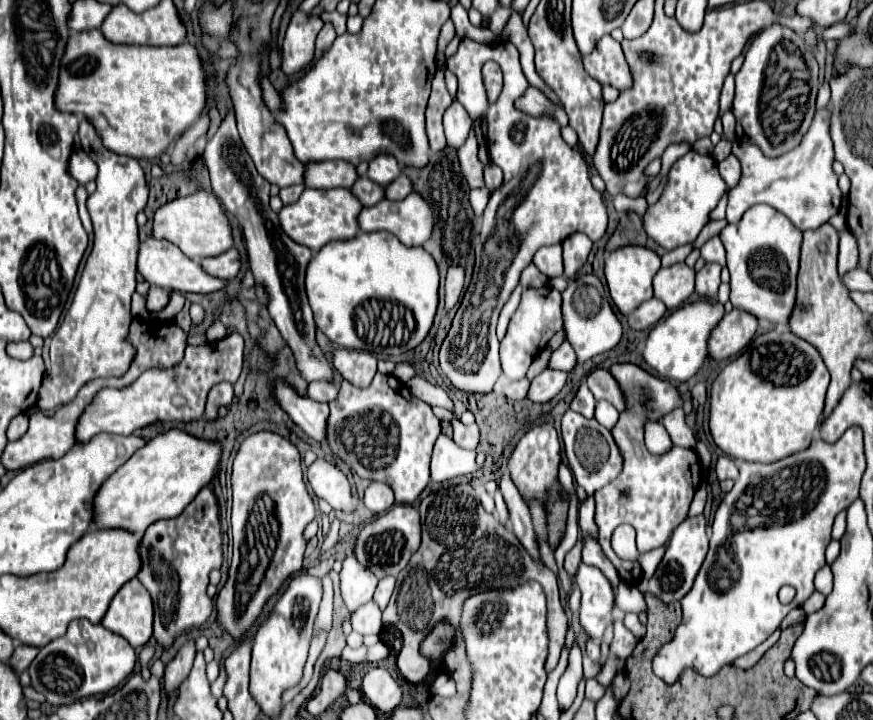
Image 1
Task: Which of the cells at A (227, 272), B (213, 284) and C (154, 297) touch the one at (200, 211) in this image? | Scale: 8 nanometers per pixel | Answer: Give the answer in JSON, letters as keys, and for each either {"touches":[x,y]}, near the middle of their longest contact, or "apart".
{"A":{"touches":[216,255]},"B":{"touches":[177,248]},"C":"apart"}

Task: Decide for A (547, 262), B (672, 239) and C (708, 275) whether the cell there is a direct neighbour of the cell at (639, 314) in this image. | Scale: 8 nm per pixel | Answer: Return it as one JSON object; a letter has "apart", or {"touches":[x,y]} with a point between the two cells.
{"A":"apart","B":"apart","C":"apart"}

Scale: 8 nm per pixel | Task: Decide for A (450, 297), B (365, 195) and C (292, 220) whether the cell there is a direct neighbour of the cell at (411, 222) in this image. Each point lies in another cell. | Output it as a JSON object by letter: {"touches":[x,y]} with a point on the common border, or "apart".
{"A":"apart","B":{"touches":[374,204]},"C":{"touches":[357,219]}}

